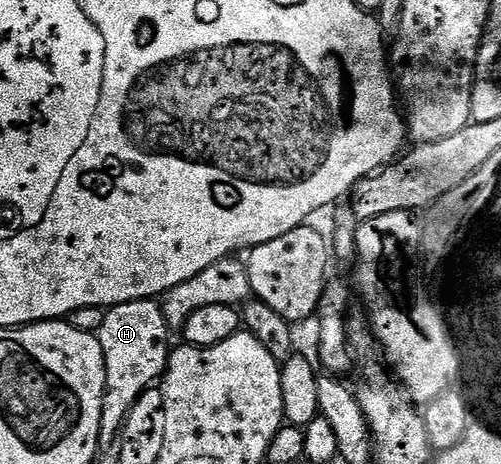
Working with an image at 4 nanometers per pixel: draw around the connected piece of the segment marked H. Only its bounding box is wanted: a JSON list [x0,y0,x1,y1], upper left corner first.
[95,298,171,447]

